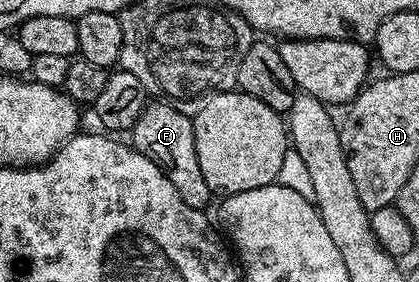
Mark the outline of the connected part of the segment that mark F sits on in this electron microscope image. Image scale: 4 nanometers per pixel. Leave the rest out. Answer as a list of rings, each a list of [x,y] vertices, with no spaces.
[[[164,101],[146,102],[139,121],[135,121],[131,129],[131,146],[161,172],[175,193],[183,197],[188,210],[204,212],[205,206],[215,199],[215,193],[207,181],[203,181],[203,169],[199,169],[199,157],[195,157],[193,120],[181,111],[184,110],[180,106]]]

